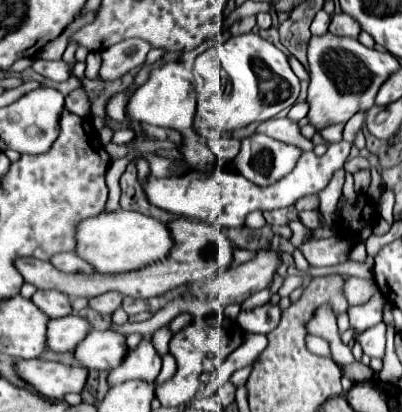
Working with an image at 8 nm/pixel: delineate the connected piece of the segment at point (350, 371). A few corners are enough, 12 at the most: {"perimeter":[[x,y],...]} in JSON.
{"perimeter":[[361,362],[341,366],[353,383],[370,381],[374,372]]}

